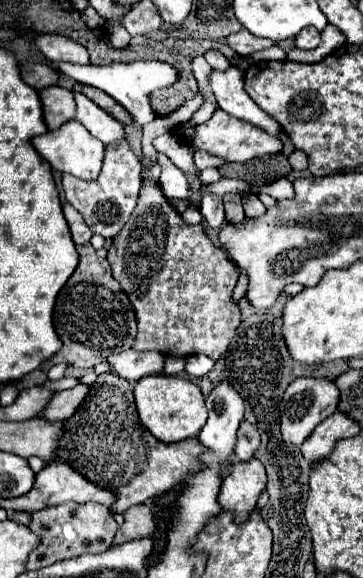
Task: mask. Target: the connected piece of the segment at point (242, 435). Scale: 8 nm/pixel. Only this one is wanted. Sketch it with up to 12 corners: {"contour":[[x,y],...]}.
{"contour":[[249,421],[237,431],[235,455],[249,461],[259,445],[259,431]]}

